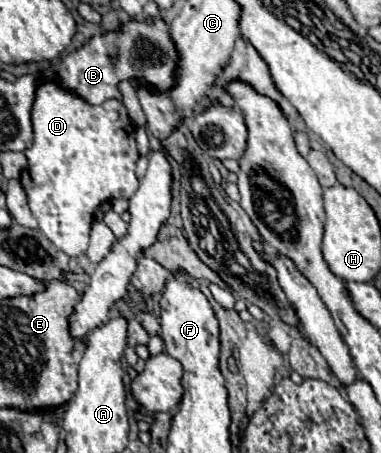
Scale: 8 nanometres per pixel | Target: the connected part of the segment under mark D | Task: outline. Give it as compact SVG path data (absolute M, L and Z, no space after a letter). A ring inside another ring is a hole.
M40 78L34 94L32 106L32 128L34 142L28 150L24 150L28 158L28 184L22 184L28 196L28 206L38 220L40 232L64 254L78 258L88 248L90 226L94 220L94 212L108 200L114 198L130 198L138 190L136 162L138 150L134 140L134 124L124 108L124 104L116 98L104 102L102 106L92 106L84 102L72 90L66 90L54 78Z

